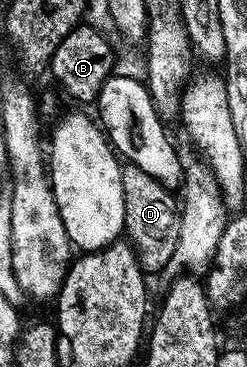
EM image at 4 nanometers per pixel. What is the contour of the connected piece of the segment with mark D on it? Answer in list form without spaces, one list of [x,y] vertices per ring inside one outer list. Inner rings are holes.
[[[131,164],[121,165],[120,179],[124,193],[124,228],[127,241],[145,275],[152,276],[161,270],[167,271],[170,260],[174,256],[174,248],[178,248],[178,213],[177,199],[154,176],[142,172],[142,168]]]

